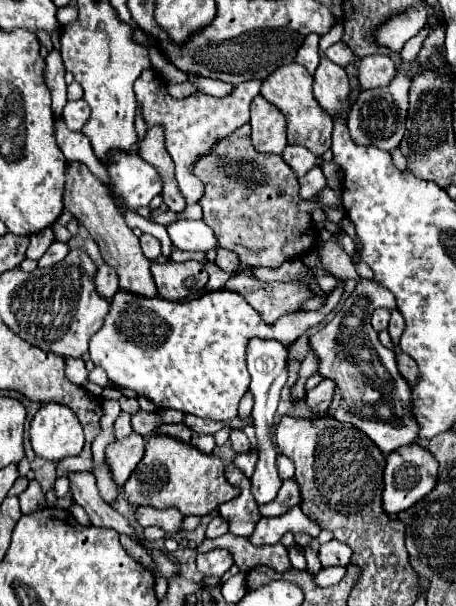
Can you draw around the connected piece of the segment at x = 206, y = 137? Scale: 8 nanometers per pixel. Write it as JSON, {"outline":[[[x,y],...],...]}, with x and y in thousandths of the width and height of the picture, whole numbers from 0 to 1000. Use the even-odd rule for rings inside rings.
{"outline":[[[325,114],[307,124],[307,130],[294,137],[298,163],[311,173],[311,186],[320,196],[320,206],[355,206],[364,216],[364,246],[377,256],[384,271],[384,292],[395,318],[404,322],[408,335],[434,335],[447,318],[445,302],[423,287],[419,277],[434,256],[461,246],[461,239],[518,216],[548,196],[548,170],[570,153],[575,134],[535,134],[513,144],[513,150],[496,160],[461,160],[461,157],[417,157],[404,163],[377,163],[364,150],[364,137],[351,130],[351,124],[338,114]]]}

